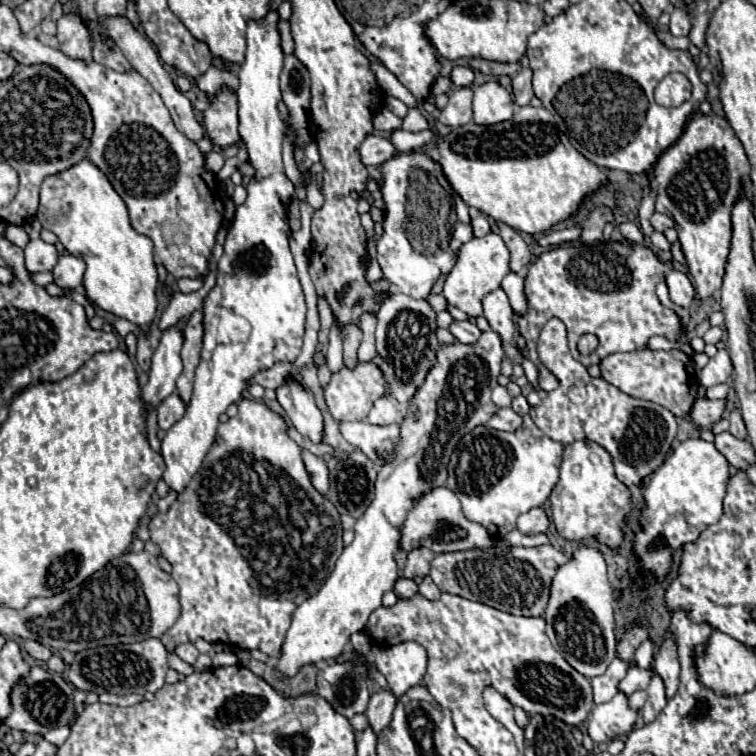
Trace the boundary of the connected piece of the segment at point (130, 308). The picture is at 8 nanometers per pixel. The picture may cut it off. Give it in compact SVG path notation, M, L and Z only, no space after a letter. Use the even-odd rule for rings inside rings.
M84 158L66 172L48 176L42 182L36 216L42 228L54 232L72 256L86 262L86 296L102 310L126 318L148 332L156 314L158 274L154 266L154 244L148 236L138 234L130 226L128 208L106 174L92 164L92 160Z

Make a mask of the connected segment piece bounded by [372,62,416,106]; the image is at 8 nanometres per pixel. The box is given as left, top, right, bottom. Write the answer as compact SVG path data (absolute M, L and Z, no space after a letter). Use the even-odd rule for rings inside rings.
M372 62L372 70L376 74L376 82L380 84L380 90L386 94L386 96L394 96L398 100L402 100L406 106L416 106L416 100L414 96L398 82L398 78L394 74L390 74L380 62Z

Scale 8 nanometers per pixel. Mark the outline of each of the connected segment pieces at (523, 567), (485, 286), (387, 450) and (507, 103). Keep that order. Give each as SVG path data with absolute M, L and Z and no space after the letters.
M550 544L536 548L494 546L488 550L436 554L430 562L430 578L442 592L482 602L516 616L542 616L548 602L550 580L566 560L568 558Z
M490 232L486 234L484 238L472 238L470 242L466 242L460 252L458 252L458 262L454 264L452 272L448 274L446 278L446 284L444 284L444 296L448 300L450 306L466 312L470 318L478 318L482 316L482 298L496 290L502 282L502 278L510 272L508 268L508 260L510 260L510 254L508 254L508 248L504 244L504 240Z
M342 422L342 436L356 448L360 448L376 466L394 460L394 448L398 446L402 422L388 426L374 426L368 422Z
M486 82L474 90L474 122L482 126L512 118L512 98L498 82Z

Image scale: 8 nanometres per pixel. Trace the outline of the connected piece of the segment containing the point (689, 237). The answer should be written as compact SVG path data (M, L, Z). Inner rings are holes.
M694 114L692 120L686 124L686 130L680 136L680 140L674 146L670 146L654 166L650 188L656 192L656 212L664 212L672 216L676 222L676 230L688 262L688 270L696 282L698 298L708 298L722 286L724 268L732 242L730 214L734 204L744 196L744 188L750 186L748 174L750 174L750 164L746 160L746 152L738 136L734 136L734 130L726 122L726 118L720 118L716 114Z

